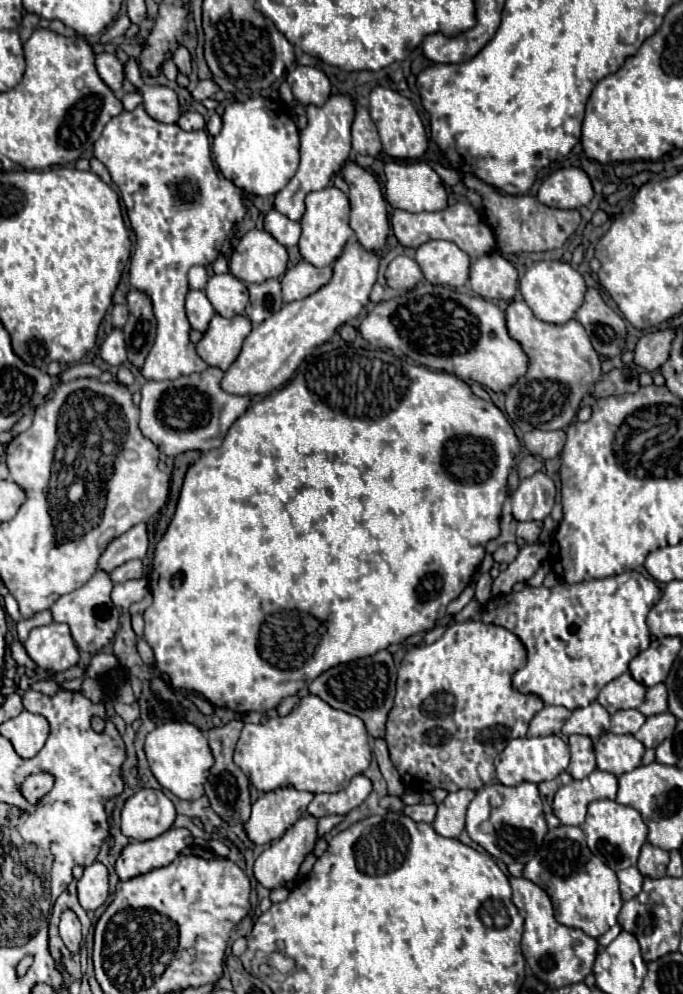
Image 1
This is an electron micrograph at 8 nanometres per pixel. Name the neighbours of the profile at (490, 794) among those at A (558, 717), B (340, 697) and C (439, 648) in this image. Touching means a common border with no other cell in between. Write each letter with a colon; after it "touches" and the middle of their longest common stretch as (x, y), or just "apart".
A: apart
B: apart
C: touches (485, 785)

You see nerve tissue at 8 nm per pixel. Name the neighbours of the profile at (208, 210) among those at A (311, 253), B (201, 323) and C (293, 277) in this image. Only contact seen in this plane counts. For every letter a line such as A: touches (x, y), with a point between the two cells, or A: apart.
A: apart
B: touches (185, 311)
C: apart

